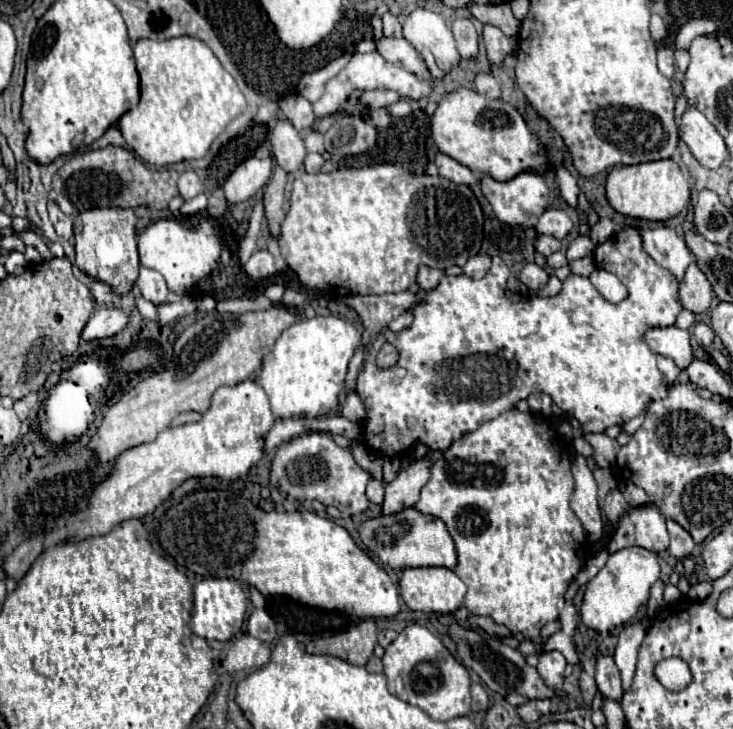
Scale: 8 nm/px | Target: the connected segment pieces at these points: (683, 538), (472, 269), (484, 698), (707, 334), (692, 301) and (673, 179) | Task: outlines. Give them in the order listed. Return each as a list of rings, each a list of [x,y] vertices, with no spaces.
[[[668,520],[668,534],[670,534],[670,546],[668,546],[668,552],[670,556],[674,558],[686,558],[692,554],[694,550],[694,540],[690,536],[688,530],[684,530],[678,522],[674,520]]]
[[[476,254],[472,256],[464,266],[462,266],[464,274],[470,278],[482,278],[486,276],[486,272],[490,270],[490,256],[486,254]]]
[[[472,684],[472,710],[474,712],[486,712],[490,706],[488,694],[480,684]]]
[[[696,322],[694,324],[694,338],[696,338],[696,342],[700,346],[710,346],[712,340],[714,340],[714,336],[716,334],[712,332],[712,328],[708,324],[704,324],[704,322]]]
[[[692,262],[686,270],[682,284],[680,284],[680,304],[682,304],[682,308],[686,308],[694,314],[700,314],[700,312],[710,308],[712,296],[714,296],[714,292],[712,292],[710,282],[702,274],[702,270]]]
[[[656,160],[636,166],[614,166],[606,180],[606,196],[610,206],[630,218],[664,222],[678,216],[690,202],[690,184],[674,160]]]

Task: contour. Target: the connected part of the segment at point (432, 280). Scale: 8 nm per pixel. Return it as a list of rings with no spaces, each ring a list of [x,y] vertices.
[[[420,266],[416,282],[424,292],[428,292],[428,290],[438,286],[440,278],[442,278],[442,270],[436,270],[436,268],[430,268],[430,266]]]

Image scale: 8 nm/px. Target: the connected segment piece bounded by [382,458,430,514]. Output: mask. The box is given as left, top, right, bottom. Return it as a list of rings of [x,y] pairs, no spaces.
[[[416,460],[410,468],[402,470],[388,486],[382,502],[382,514],[396,514],[406,508],[412,508],[418,502],[418,492],[422,484],[430,478],[430,462]]]

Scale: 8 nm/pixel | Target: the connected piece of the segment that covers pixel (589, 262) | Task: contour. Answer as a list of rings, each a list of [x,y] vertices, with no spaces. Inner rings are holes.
[[[580,258],[570,264],[570,270],[572,270],[572,274],[578,274],[578,276],[590,276],[592,270],[596,270],[596,266],[594,266],[592,258]]]

